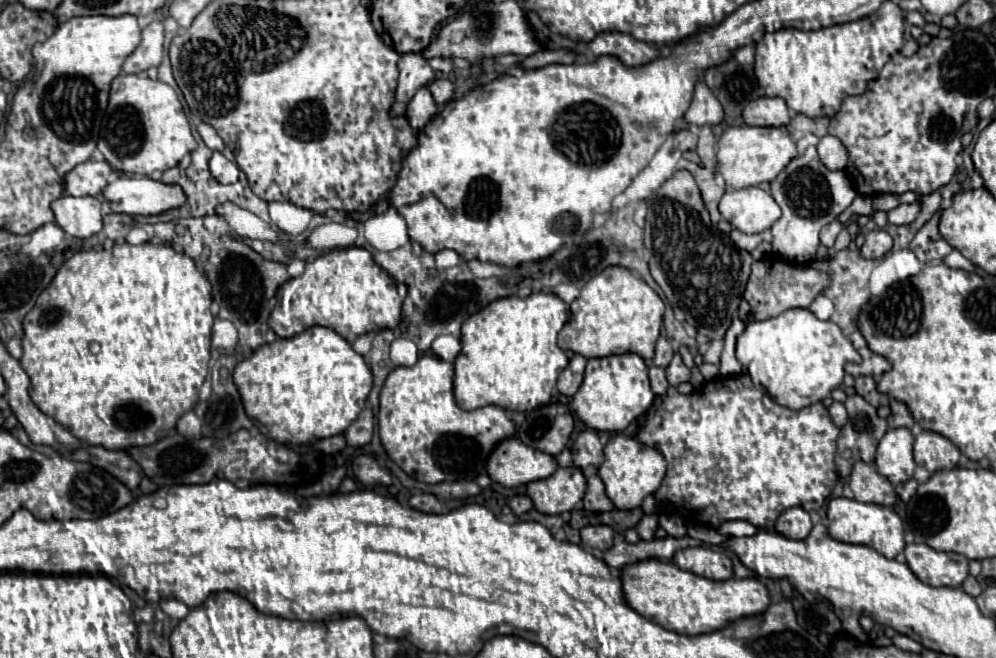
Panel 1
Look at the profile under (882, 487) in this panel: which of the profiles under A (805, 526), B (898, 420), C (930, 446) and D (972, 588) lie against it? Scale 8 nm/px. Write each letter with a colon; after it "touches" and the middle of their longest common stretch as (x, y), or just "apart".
A: apart
B: apart
C: apart
D: apart

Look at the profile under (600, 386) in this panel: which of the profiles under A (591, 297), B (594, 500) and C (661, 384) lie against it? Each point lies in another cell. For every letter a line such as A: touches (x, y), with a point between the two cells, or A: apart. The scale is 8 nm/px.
A: touches (621, 354)
B: apart
C: touches (649, 381)

